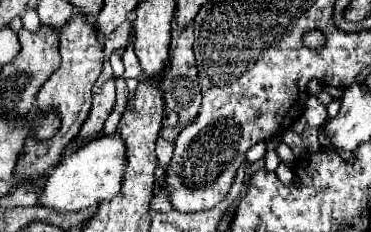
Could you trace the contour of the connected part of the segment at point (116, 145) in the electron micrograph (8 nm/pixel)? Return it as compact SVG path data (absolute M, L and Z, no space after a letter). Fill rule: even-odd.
M117 133L103 135L95 141L89 141L85 147L77 149L75 153L63 155L61 163L49 175L41 205L53 207L57 211L81 211L89 205L99 205L101 201L113 199L123 187L123 171L127 167L127 149L123 139Z

